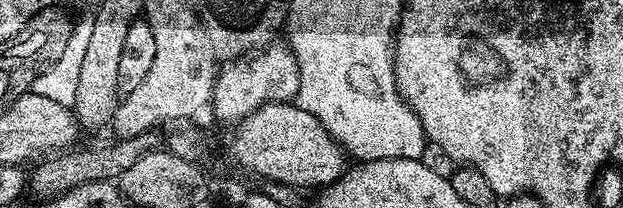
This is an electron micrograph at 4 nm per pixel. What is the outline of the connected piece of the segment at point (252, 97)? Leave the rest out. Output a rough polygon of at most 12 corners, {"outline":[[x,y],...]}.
{"outline":[[285,43],[222,64],[211,110],[236,123],[292,102],[299,63]]}

